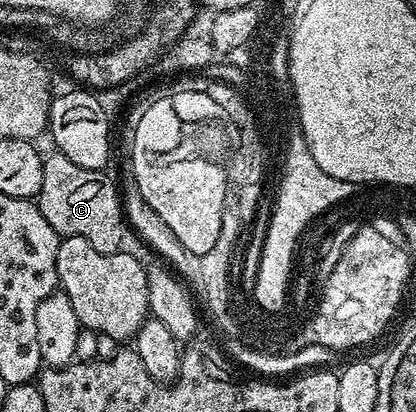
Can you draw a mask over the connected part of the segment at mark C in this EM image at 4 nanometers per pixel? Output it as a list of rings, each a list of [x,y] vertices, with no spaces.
[[[53,152],[44,158],[42,188],[38,205],[46,224],[65,238],[82,236],[93,248],[103,254],[121,253],[126,221],[121,205],[121,191],[117,183],[107,178],[104,170],[91,170],[74,164],[66,155]]]

